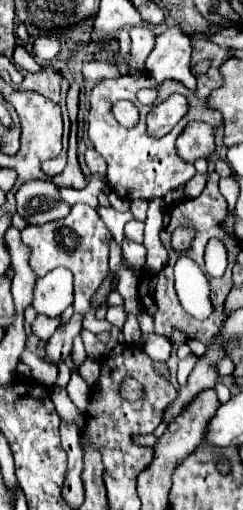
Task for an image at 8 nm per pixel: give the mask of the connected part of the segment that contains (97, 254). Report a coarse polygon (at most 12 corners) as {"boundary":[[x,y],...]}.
{"boundary":[[90,206],[22,230],[38,278],[74,274],[82,328],[109,331],[105,356],[126,349],[122,331],[95,317],[110,274],[112,234]]}

